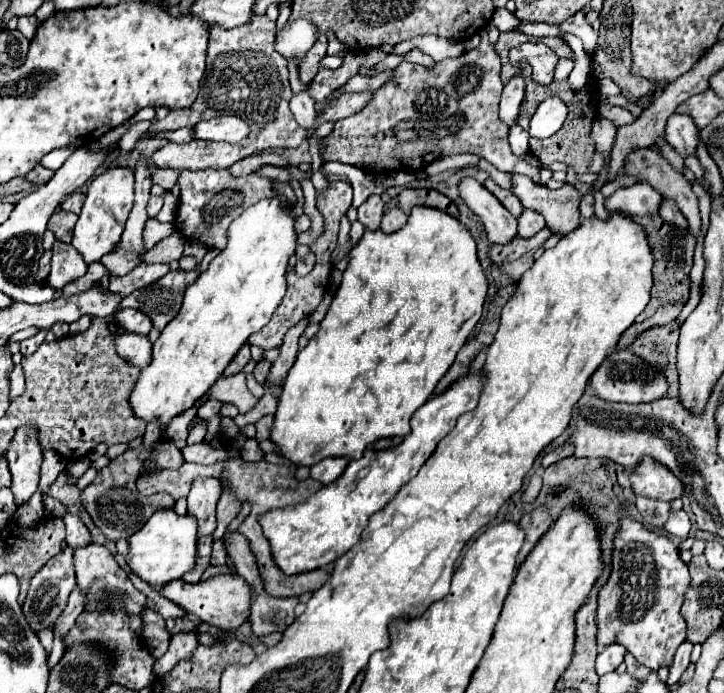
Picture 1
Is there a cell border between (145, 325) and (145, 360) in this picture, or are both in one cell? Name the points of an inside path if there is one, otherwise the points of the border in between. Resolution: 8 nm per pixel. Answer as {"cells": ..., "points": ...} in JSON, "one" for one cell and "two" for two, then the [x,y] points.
{"cells":"two","points":[[112,319],[114,320],[116,327],[121,332],[147,335]]}

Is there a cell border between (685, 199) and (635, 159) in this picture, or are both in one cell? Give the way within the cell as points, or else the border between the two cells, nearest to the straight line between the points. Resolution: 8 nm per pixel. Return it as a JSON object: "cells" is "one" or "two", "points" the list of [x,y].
{"cells":"one","points":[[672,191]]}

